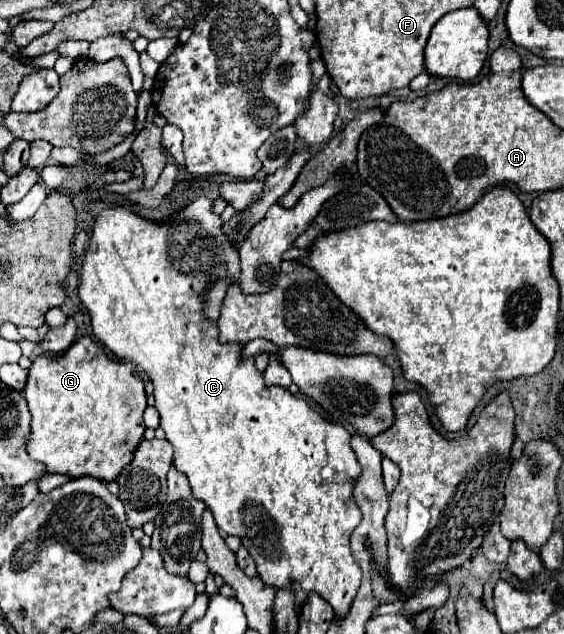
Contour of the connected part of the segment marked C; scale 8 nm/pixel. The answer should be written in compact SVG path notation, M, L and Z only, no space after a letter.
M205 196L193 198L183 208L183 222L179 220L179 216L175 216L175 220L167 218L163 222L153 222L153 220L147 220L143 216L137 216L127 206L105 204L101 200L87 202L85 210L91 214L93 226L91 226L89 250L85 252L83 268L81 268L81 284L79 284L79 292L77 292L79 300L89 310L91 328L93 328L93 334L97 336L97 340L103 342L117 358L123 358L123 360L131 358L137 366L143 368L143 372L155 384L155 408L159 410L161 428L165 430L165 438L173 444L175 468L187 476L195 498L203 500L211 508L217 526L225 534L241 536L241 542L251 552L251 556L255 558L259 578L265 584L271 584L275 588L289 586L295 592L297 606L303 604L303 600L307 598L309 592L317 592L321 598L325 598L333 606L335 614L343 616L347 612L351 600L355 598L359 584L361 584L361 570L355 564L355 560L351 556L351 548L349 548L349 536L351 536L353 528L361 522L361 510L357 508L357 504L351 496L353 484L361 472L361 466L359 466L359 462L357 462L357 458L349 446L351 434L343 426L323 420L303 398L293 396L289 390L285 390L281 386L265 386L263 374L255 368L255 360L243 358L243 346L245 344L237 344L237 342L221 344L219 342L219 330L217 330L215 320L209 320L203 314L203 310L205 310L203 292L205 292L205 286L209 286L209 282L213 282L213 278L229 278L231 284L237 282L241 276L241 266L239 266L239 250L233 244L233 236L229 230L225 230L221 216L213 212L213 202Z

